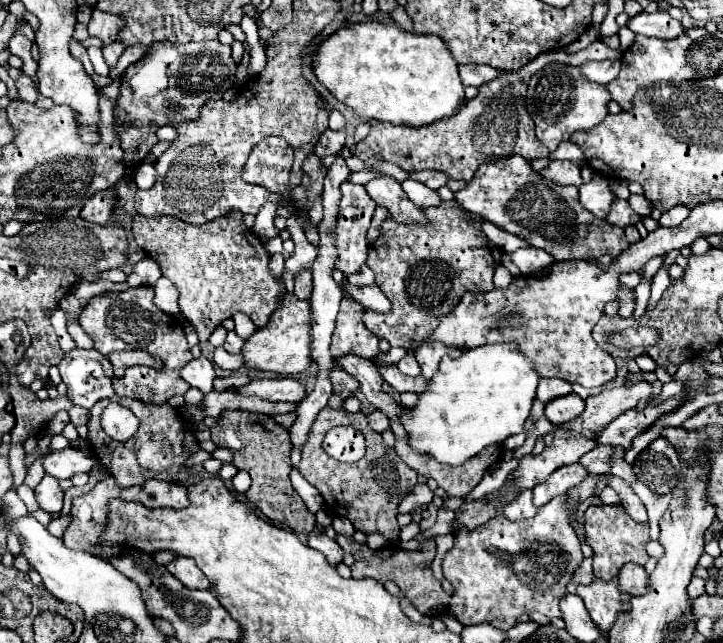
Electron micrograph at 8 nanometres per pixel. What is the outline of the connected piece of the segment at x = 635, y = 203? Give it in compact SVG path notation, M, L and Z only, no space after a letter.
M631 195L631 197L629 197L629 205L631 205L641 217L645 217L645 215L651 213L651 205L647 203L645 195Z

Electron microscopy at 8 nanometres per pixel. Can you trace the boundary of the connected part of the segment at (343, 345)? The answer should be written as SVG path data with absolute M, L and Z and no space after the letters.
M351 297L341 299L341 309L335 323L335 333L331 341L331 355L337 359L341 355L353 353L365 359L373 359L379 353L379 339L361 321L363 305Z

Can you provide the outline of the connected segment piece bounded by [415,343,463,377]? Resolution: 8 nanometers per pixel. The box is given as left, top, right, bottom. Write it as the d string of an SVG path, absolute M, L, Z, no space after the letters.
M423 343L421 347L417 347L415 357L417 357L417 363L421 365L423 377L433 377L437 373L437 367L439 367L439 361L441 361L443 355L449 354L456 357L461 355L462 352L461 349L447 347L443 343Z

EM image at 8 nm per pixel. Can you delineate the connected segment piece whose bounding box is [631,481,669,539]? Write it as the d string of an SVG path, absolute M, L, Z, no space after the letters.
M635 481L631 485L631 489L641 497L643 505L647 507L647 513L649 513L649 527L651 527L651 539L657 539L659 537L659 519L663 515L663 511L667 509L667 503L669 503L669 493L663 495L663 497L657 497L655 493L651 493L647 489L647 485L643 485L641 481Z

